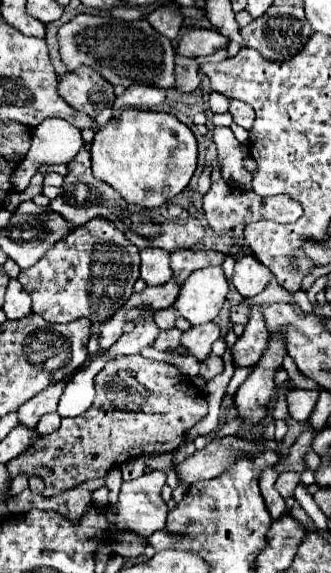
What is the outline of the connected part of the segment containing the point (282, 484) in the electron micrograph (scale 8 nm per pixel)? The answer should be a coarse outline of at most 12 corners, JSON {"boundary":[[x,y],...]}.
{"boundary":[[281,473],[275,489],[287,507],[295,501],[293,493],[299,485],[297,473]]}

